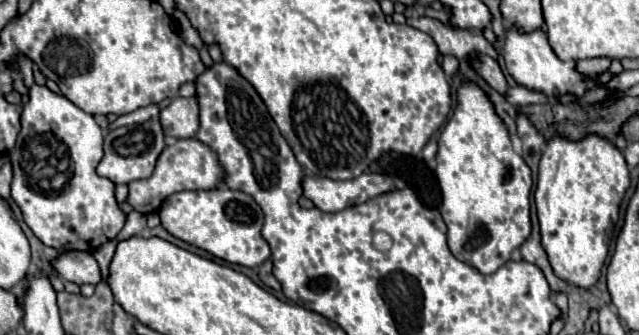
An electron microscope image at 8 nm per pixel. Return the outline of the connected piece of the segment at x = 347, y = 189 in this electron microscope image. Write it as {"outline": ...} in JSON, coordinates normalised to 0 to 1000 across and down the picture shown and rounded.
{"outline":[[[568,516],[559,534],[546,540],[521,540],[512,528],[484,528],[477,522],[474,582],[493,606],[496,624],[524,636],[540,618],[565,612],[574,594],[584,594],[612,564],[612,528],[590,516]]]}

